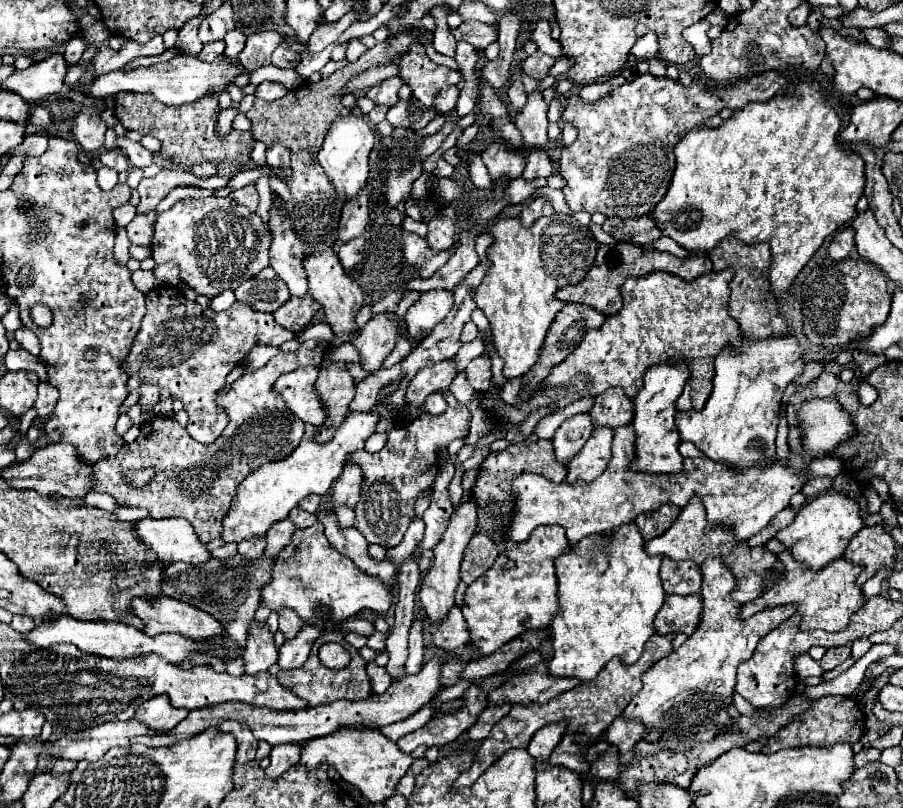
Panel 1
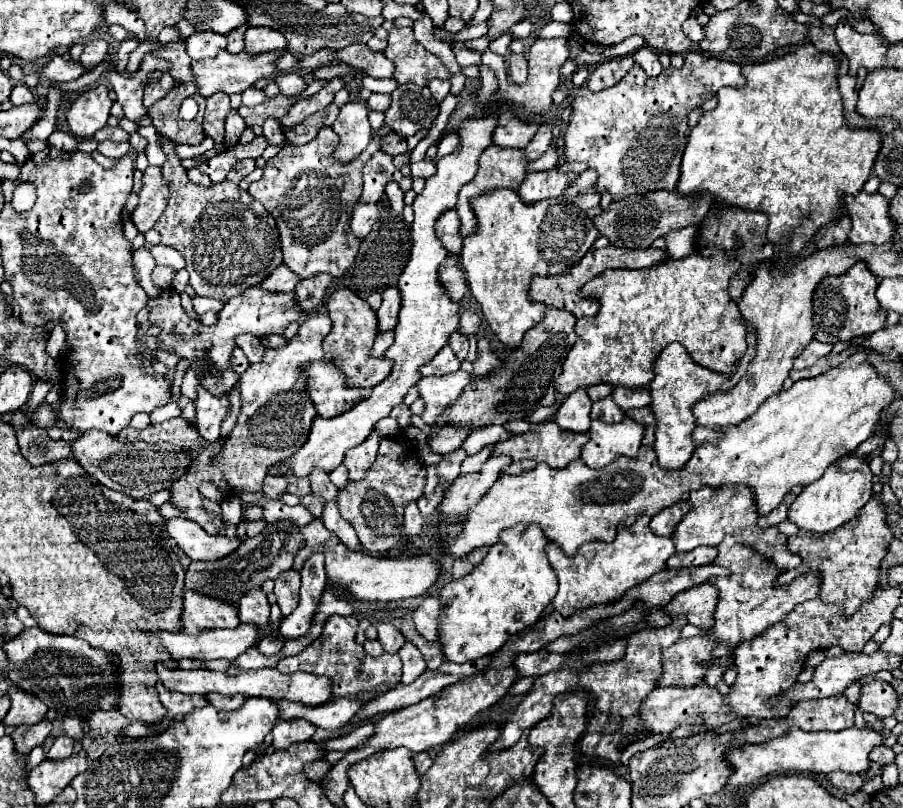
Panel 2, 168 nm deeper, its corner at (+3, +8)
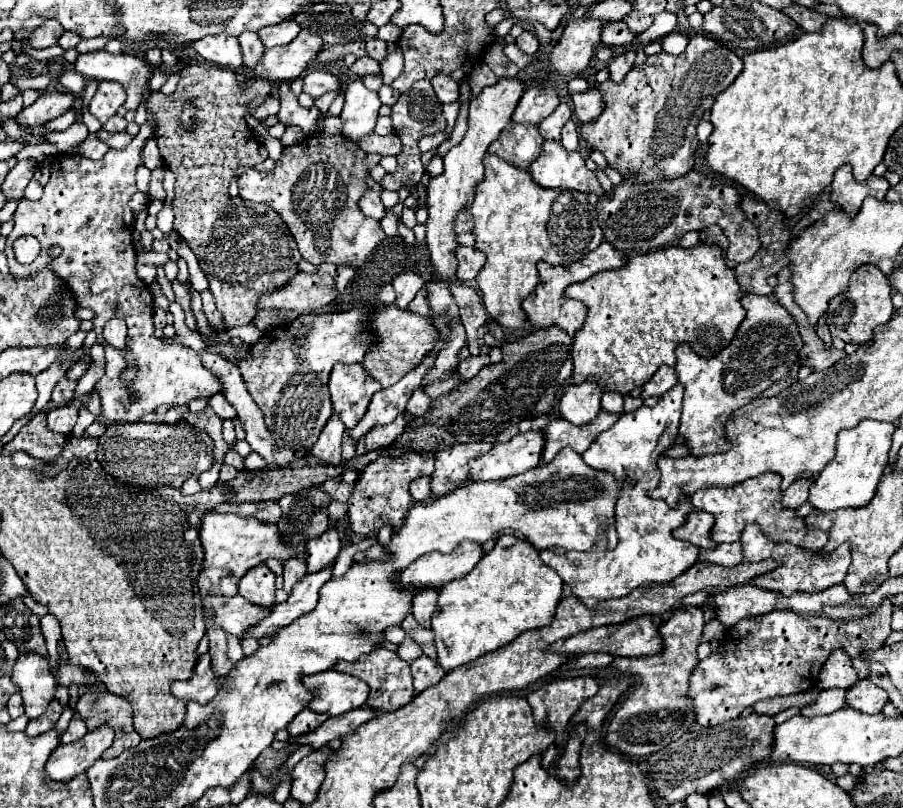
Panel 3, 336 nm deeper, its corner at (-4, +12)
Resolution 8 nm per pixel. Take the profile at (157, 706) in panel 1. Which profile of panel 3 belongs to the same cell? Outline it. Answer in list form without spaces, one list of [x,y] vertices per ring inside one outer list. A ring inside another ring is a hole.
[[[211,655],[199,657],[191,681],[175,681],[171,693],[183,701],[197,701],[201,705],[209,703],[219,691],[219,677],[211,669]]]

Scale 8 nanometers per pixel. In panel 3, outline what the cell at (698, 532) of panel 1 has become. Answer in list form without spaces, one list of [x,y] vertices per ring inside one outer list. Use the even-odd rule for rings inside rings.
[[[763,473],[759,477],[739,483],[735,487],[699,489],[689,497],[689,501],[693,503],[693,507],[697,507],[701,511],[709,511],[715,517],[715,527],[711,531],[711,537],[717,543],[739,541],[739,535],[745,529],[745,525],[757,523],[763,529],[763,533],[769,535],[771,539],[787,541],[787,543],[793,543],[797,547],[805,547],[811,551],[821,551],[825,547],[825,543],[829,541],[829,533],[821,531],[821,529],[809,529],[805,525],[805,519],[799,517],[795,509],[783,507],[781,505],[783,493],[781,493],[779,485],[781,485],[779,473]]]

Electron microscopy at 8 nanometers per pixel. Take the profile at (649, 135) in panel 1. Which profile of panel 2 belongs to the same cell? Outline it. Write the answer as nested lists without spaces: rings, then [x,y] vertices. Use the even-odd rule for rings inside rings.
[[[690,53],[686,55],[686,63],[682,69],[674,69],[674,67],[668,67],[668,69],[662,69],[662,73],[658,77],[648,77],[644,73],[644,69],[640,65],[634,65],[614,87],[610,89],[604,89],[604,91],[598,91],[598,93],[592,93],[588,91],[586,87],[580,87],[570,103],[572,107],[572,115],[570,115],[570,123],[566,127],[566,133],[564,133],[564,159],[566,161],[582,161],[588,165],[588,169],[594,169],[598,173],[598,179],[594,183],[594,189],[598,193],[604,193],[608,191],[612,195],[612,201],[620,201],[628,195],[642,195],[642,193],[648,193],[648,191],[658,191],[658,189],[664,189],[664,191],[672,191],[678,183],[678,177],[680,177],[680,159],[682,159],[682,151],[684,151],[684,143],[686,143],[686,135],[688,135],[688,113],[696,107],[700,107],[704,101],[708,101],[710,97],[714,97],[718,93],[718,89],[730,85],[730,87],[744,87],[746,79],[742,75],[742,67],[738,63],[730,63],[730,61],[724,61],[724,59],[716,59],[716,57],[706,57],[706,55],[700,55],[700,53]]]

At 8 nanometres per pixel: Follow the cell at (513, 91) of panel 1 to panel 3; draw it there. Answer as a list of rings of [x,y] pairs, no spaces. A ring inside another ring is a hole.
[[[523,31],[523,33],[517,37],[515,43],[517,43],[519,49],[525,51],[525,53],[535,53],[535,51],[539,49],[539,41],[537,41],[537,37],[535,37],[533,33],[529,33],[529,31]]]

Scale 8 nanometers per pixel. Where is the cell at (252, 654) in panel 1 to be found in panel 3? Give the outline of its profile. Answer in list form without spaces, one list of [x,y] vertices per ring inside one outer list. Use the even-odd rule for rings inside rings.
[[[265,563],[249,569],[239,579],[239,595],[255,605],[271,607],[275,603],[275,573]]]

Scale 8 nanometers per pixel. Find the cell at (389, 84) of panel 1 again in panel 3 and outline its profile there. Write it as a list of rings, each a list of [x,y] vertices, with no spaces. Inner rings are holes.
[[[371,37],[371,39],[365,39],[365,47],[367,47],[367,55],[375,61],[383,61],[385,59],[385,53],[387,53],[387,43],[377,39],[377,37]]]

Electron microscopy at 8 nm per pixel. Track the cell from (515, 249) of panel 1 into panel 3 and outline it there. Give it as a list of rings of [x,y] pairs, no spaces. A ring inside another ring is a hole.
[[[485,155],[485,179],[477,185],[475,199],[465,209],[465,213],[473,215],[475,219],[475,247],[487,255],[487,263],[477,275],[477,285],[483,293],[485,309],[505,329],[519,329],[527,321],[521,303],[539,283],[539,279],[535,279],[539,261],[557,265],[575,263],[603,243],[603,229],[585,193],[567,189],[543,189],[533,181],[529,171],[509,165],[503,159],[497,159],[497,155]]]

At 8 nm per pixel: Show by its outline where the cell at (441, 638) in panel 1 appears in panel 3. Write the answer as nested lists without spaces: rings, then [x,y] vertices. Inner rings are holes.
[[[421,589],[413,599],[413,617],[423,627],[431,627],[431,615],[435,607],[437,607],[437,589]]]

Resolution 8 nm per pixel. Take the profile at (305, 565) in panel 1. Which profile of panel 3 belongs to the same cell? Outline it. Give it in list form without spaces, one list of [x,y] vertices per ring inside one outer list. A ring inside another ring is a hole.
[[[461,541],[451,553],[425,553],[415,559],[401,575],[401,585],[411,585],[417,589],[441,587],[455,577],[467,575],[483,557],[483,545],[475,541]]]

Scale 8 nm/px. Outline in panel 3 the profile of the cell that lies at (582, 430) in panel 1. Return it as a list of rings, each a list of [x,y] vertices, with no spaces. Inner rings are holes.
[[[587,379],[579,385],[569,385],[559,397],[561,417],[573,425],[593,421],[601,411],[601,387],[595,379]]]

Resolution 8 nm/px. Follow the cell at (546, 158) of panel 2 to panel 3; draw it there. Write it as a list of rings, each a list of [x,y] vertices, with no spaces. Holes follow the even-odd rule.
[[[567,121],[563,127],[563,135],[561,135],[561,143],[565,149],[575,151],[579,147],[579,135],[577,135],[577,125],[575,121]]]

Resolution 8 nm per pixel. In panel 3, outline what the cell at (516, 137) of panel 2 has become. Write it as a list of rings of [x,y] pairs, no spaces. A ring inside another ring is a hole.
[[[531,87],[523,93],[513,113],[513,121],[539,125],[545,117],[549,117],[555,111],[559,103],[559,95],[551,87]]]

